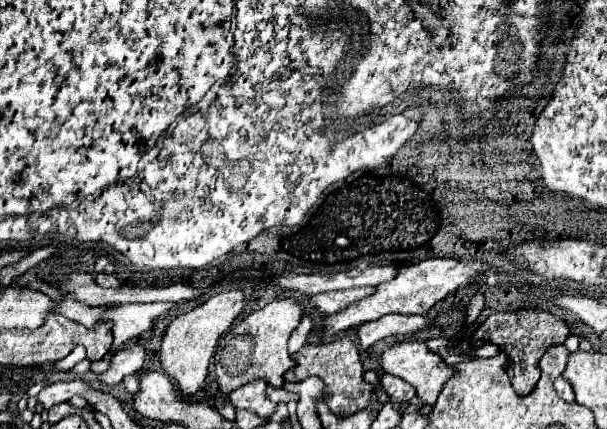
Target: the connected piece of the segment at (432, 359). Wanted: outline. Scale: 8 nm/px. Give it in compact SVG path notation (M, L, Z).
M402 342L402 344L386 348L380 354L380 364L382 364L384 372L388 372L392 376L398 376L398 378L406 380L408 384L412 384L416 388L418 398L428 406L436 404L436 398L438 398L444 382L454 376L454 370L438 354L430 352L426 348L426 344L422 344L422 342Z

